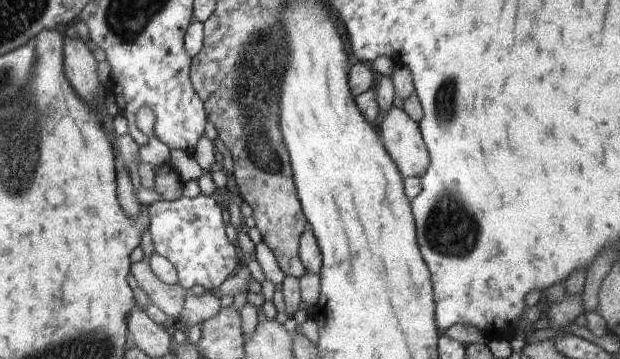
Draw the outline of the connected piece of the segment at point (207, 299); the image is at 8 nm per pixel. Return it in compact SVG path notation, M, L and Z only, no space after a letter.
M186 291L187 298L180 319L180 324L186 330L198 322L210 320L218 315L221 301L216 292L206 292L201 297L196 297L191 291Z

